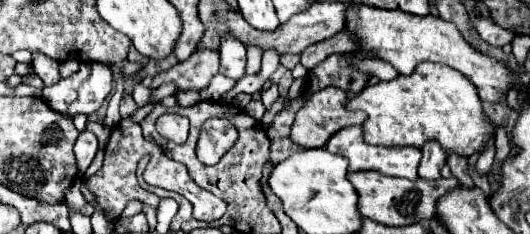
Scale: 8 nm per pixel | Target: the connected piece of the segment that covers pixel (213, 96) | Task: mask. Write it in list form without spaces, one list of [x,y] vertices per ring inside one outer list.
[[[218,73],[210,81],[208,87],[200,91],[201,101],[217,101],[236,84],[234,80]]]

